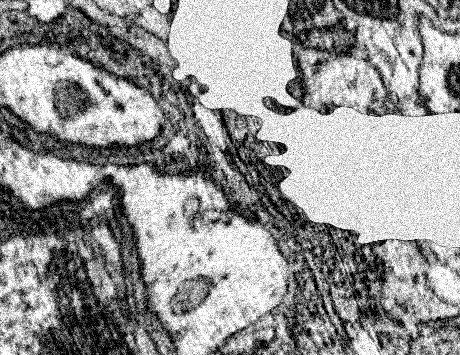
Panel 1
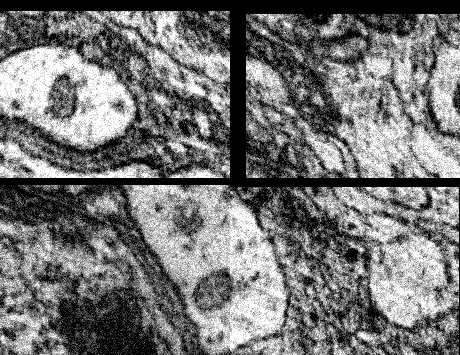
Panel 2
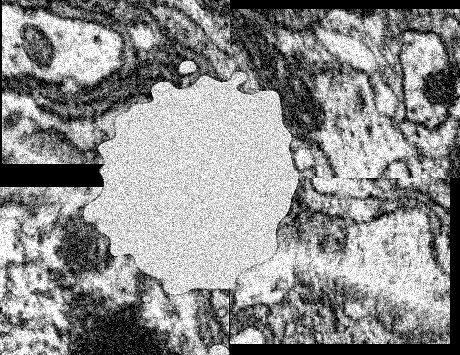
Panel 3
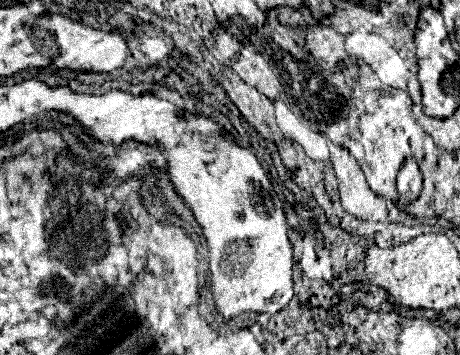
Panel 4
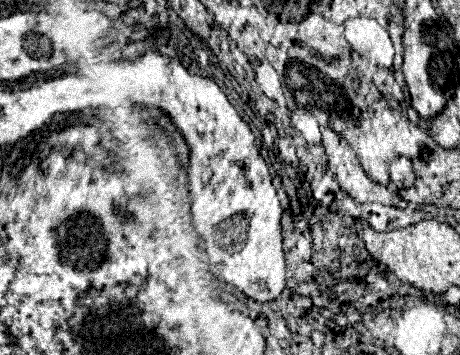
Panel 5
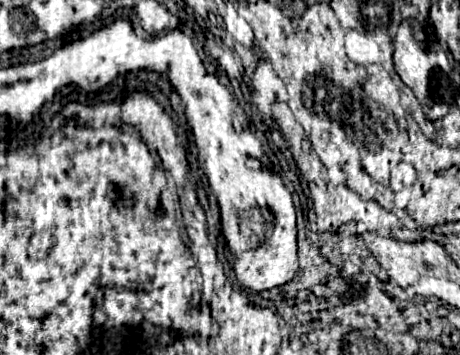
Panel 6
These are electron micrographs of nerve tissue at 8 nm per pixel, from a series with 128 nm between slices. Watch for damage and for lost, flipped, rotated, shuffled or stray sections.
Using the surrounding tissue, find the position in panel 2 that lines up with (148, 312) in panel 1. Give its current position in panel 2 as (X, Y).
(160, 315)

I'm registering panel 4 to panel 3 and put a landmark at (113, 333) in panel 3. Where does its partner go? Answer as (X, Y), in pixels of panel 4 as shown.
(104, 329)

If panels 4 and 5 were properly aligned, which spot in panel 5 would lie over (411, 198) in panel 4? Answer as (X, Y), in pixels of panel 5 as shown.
(406, 185)

